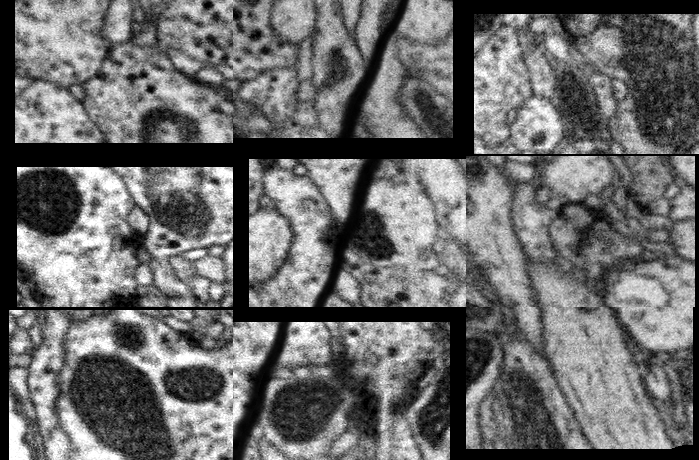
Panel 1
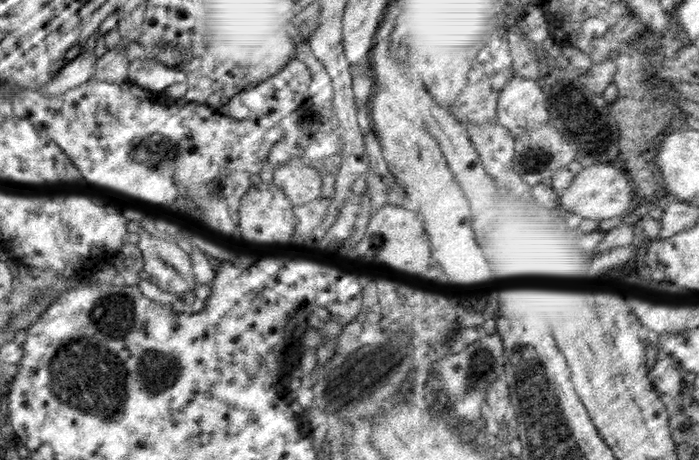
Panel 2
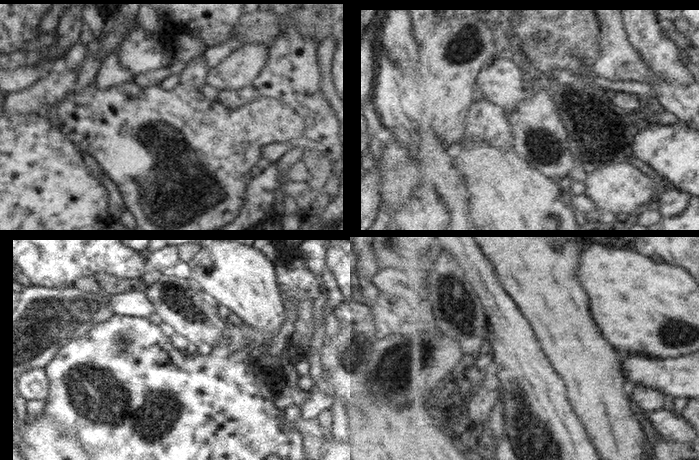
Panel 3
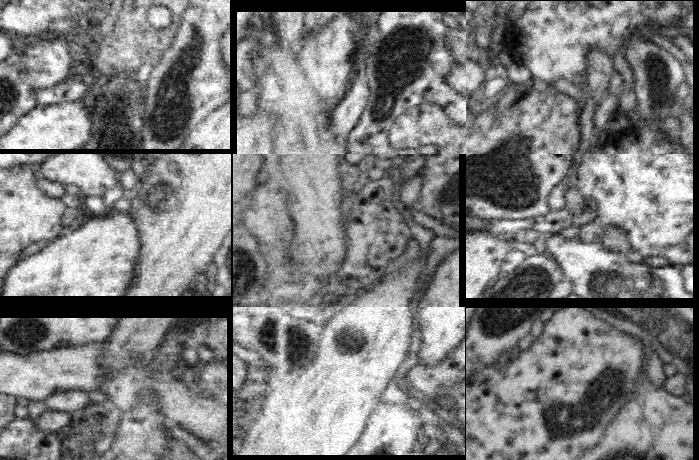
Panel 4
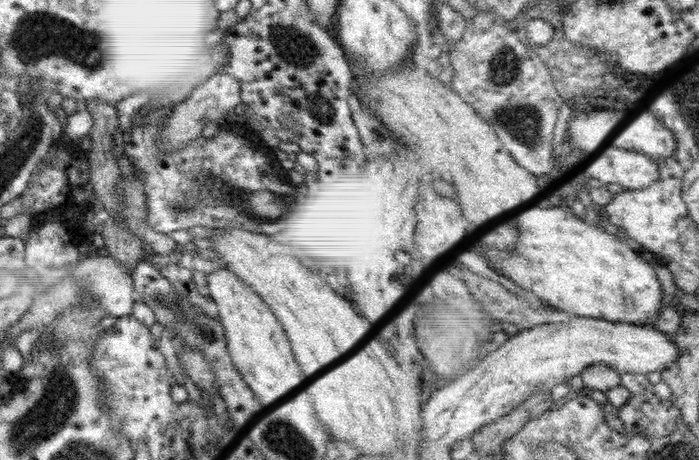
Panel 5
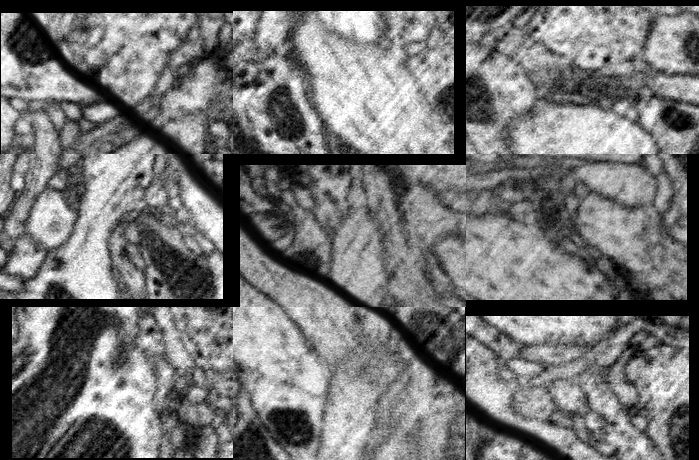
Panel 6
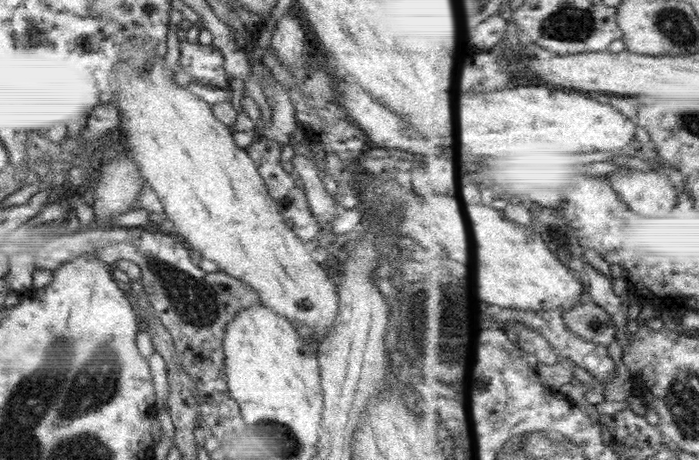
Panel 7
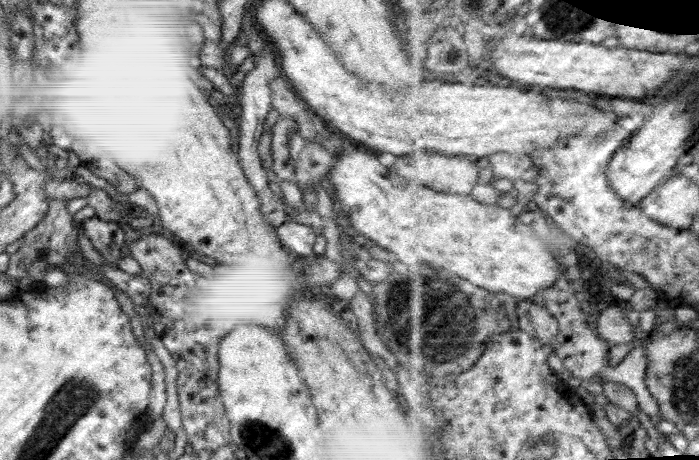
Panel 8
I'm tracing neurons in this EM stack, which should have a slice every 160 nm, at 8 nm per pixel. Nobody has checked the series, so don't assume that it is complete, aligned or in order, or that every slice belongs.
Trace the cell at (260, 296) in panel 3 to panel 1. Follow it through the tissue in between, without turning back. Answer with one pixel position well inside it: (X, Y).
(254, 251)

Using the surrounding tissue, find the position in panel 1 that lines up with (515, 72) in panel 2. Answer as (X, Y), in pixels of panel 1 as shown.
(513, 76)

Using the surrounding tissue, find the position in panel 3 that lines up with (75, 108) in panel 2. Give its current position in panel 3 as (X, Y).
(72, 87)

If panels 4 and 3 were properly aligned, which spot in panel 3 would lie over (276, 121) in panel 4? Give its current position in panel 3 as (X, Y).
(437, 119)

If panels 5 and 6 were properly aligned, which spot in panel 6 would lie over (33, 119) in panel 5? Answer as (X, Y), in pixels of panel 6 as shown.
(42, 116)

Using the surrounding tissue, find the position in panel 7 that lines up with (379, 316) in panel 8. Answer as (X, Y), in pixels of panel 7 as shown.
(392, 315)

